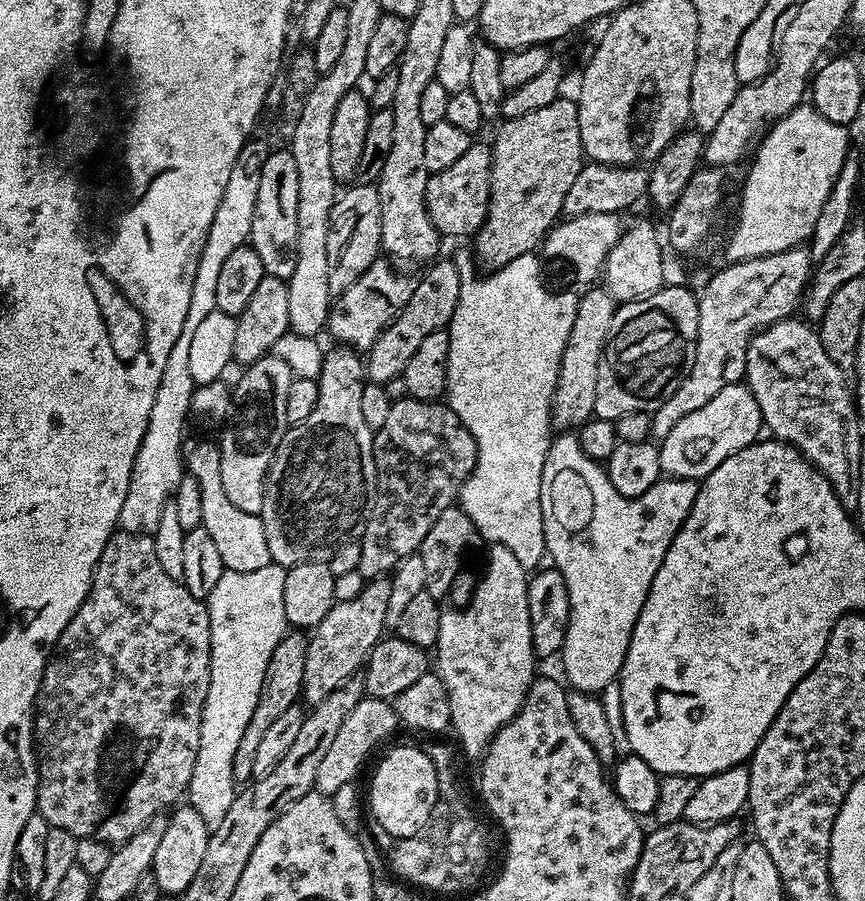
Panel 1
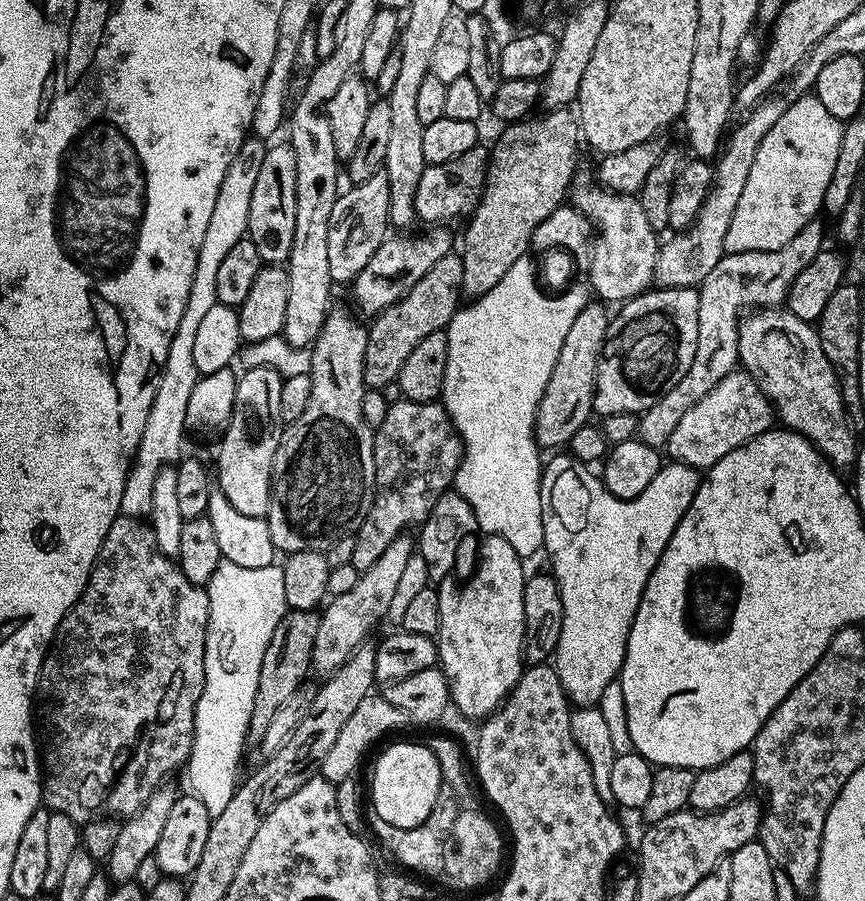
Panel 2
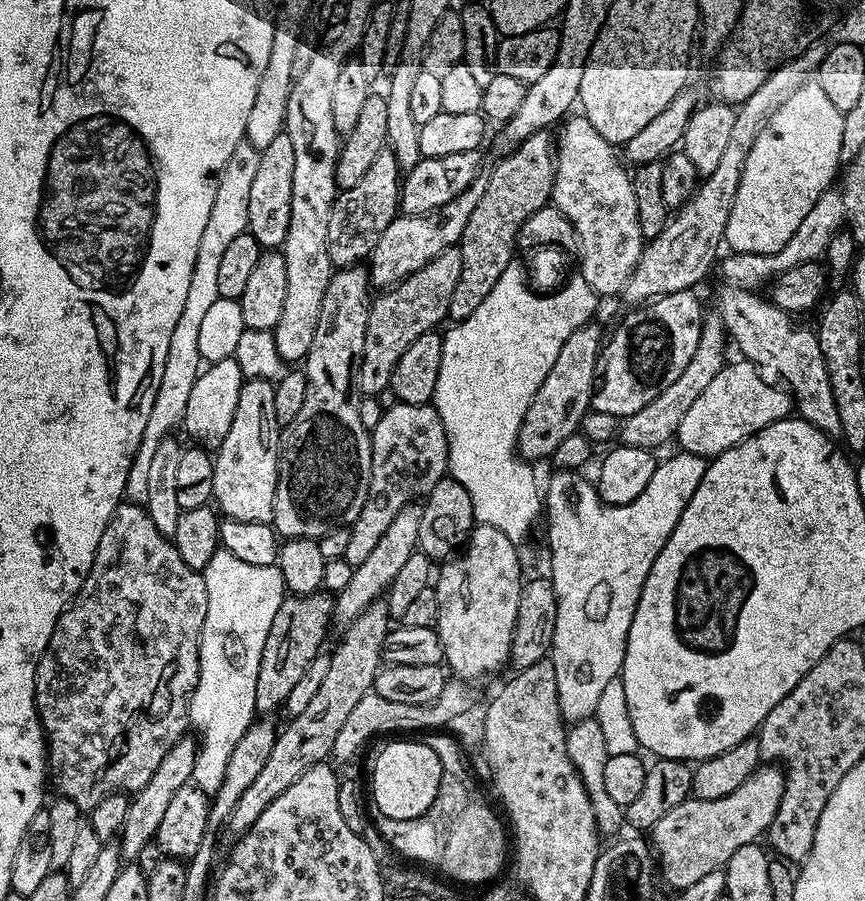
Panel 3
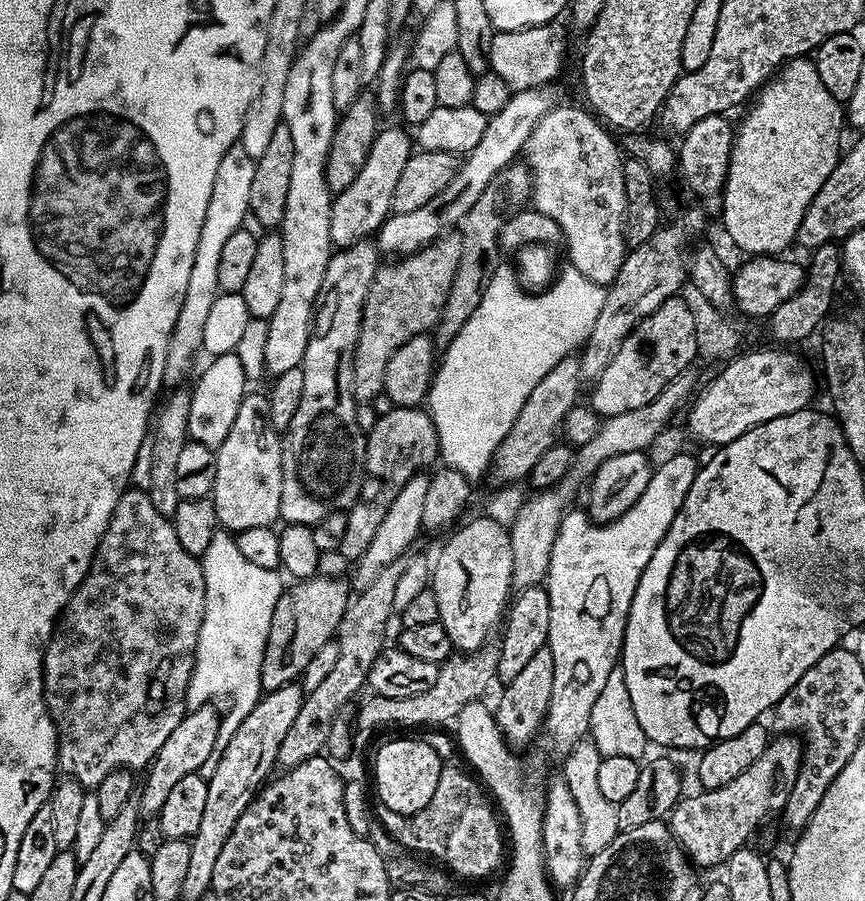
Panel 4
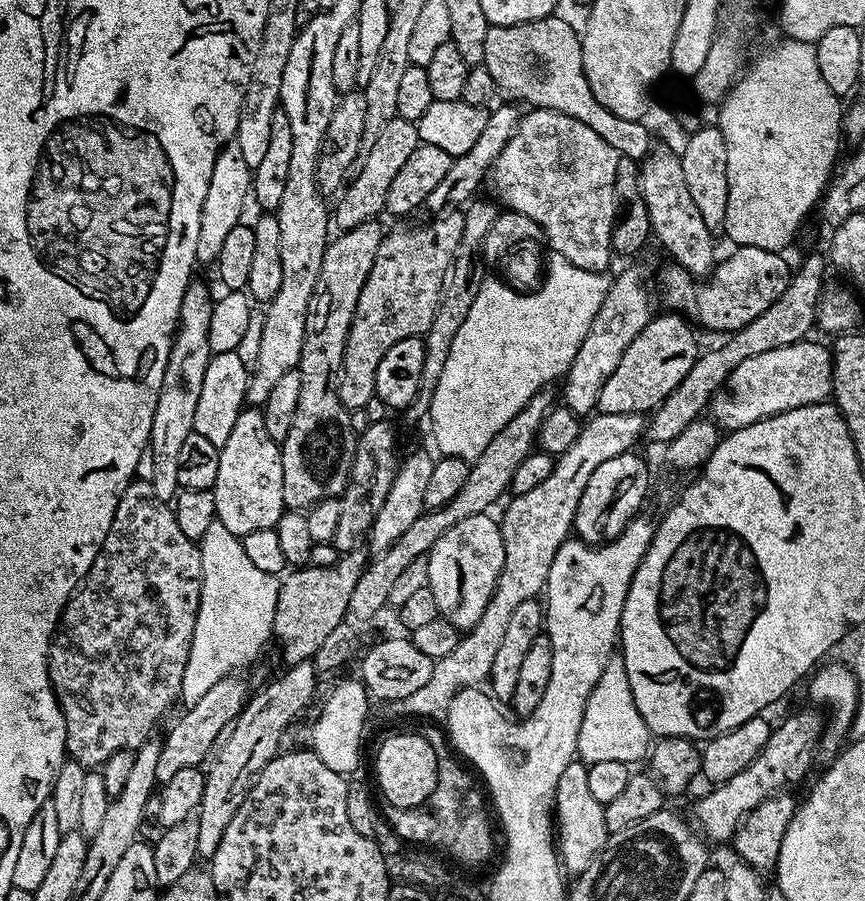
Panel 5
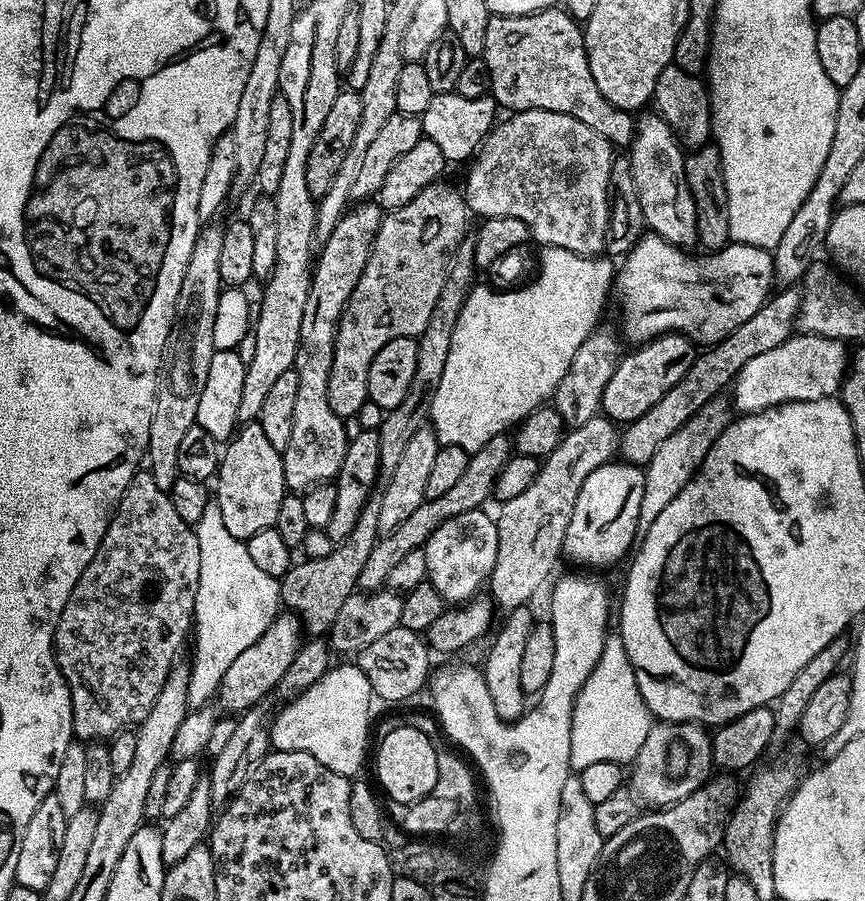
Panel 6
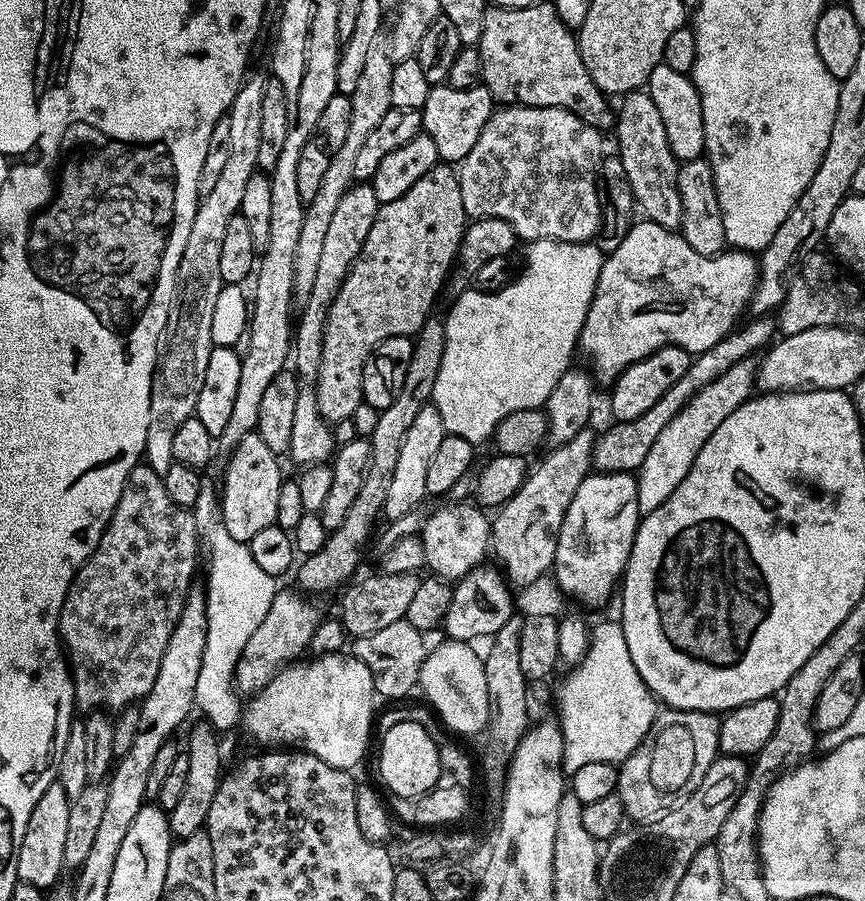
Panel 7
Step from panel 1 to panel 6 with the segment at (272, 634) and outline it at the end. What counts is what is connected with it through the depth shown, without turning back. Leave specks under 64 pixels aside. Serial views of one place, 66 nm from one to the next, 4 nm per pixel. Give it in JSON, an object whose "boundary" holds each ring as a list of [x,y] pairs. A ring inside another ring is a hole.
{"boundary":[[[215,502],[206,506],[206,514],[194,525],[200,551],[198,594],[194,617],[194,644],[196,653],[190,659],[190,690],[188,707],[203,708],[208,699],[220,690],[222,674],[242,650],[254,646],[281,611],[280,580],[266,574],[252,559],[245,541],[234,538],[222,522],[222,510]]]}

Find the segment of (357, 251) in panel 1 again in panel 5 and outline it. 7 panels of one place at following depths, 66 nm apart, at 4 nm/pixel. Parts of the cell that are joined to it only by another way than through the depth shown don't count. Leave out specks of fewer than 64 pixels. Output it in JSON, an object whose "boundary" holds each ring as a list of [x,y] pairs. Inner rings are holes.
{"boundary":[[[397,115],[390,122],[386,122],[385,128],[378,133],[374,146],[370,146],[370,150],[363,153],[362,170],[358,170],[358,174],[347,181],[346,187],[335,201],[334,224],[335,227],[337,224],[337,229],[362,226],[362,222],[377,219],[384,212],[386,193],[390,191],[398,170],[410,159],[410,154],[414,154],[419,144],[420,135],[416,129],[416,121],[403,120]]]}

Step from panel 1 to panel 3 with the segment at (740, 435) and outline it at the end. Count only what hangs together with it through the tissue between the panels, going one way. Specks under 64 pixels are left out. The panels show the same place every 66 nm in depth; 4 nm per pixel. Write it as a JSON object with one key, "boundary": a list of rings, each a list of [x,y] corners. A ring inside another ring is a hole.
{"boundary":[[[743,358],[725,363],[724,368],[710,381],[710,386],[698,394],[690,410],[682,414],[674,440],[683,451],[705,458],[715,458],[742,442],[747,436],[785,419],[793,411],[791,395],[783,387],[769,382],[755,364]]]}

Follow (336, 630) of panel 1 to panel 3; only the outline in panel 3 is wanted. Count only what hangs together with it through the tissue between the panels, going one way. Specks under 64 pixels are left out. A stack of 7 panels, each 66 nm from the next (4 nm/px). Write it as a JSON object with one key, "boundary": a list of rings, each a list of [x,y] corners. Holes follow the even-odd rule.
{"boundary":[[[409,502],[390,522],[390,530],[378,538],[374,551],[366,557],[362,566],[354,568],[350,582],[334,596],[334,620],[337,625],[347,626],[351,620],[358,618],[373,602],[381,599],[394,582],[394,578],[402,571],[402,565],[410,559],[410,554],[418,551],[418,525],[422,522],[422,507],[419,503]]]}

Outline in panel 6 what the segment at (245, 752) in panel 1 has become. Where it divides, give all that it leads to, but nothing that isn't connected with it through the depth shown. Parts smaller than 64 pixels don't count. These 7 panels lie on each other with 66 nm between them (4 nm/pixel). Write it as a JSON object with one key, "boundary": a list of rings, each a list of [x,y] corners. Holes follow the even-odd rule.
{"boundary":[[[373,494],[366,502],[366,506],[362,510],[362,514],[358,514],[358,522],[354,522],[354,530],[350,530],[350,534],[342,541],[341,544],[335,545],[324,558],[307,558],[293,563],[288,572],[280,580],[280,603],[287,611],[292,612],[300,619],[303,631],[309,637],[320,638],[332,631],[332,623],[334,618],[338,618],[338,610],[342,610],[342,602],[346,602],[346,598],[350,598],[352,592],[358,588],[358,574],[362,574],[362,566],[368,561],[370,550],[374,550],[376,541],[380,539],[382,533],[378,526],[378,514],[382,511],[382,502],[379,495]]]}

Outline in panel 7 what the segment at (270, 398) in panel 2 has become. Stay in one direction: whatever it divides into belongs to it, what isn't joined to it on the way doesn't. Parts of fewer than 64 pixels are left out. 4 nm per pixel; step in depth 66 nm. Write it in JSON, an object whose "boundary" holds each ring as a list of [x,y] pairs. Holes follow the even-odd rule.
{"boundary":[[[257,432],[246,434],[238,446],[231,449],[228,466],[224,470],[224,493],[218,496],[218,516],[231,536],[242,541],[250,541],[254,534],[266,530],[276,522],[278,514],[278,490],[282,473],[277,453],[262,442]]]}

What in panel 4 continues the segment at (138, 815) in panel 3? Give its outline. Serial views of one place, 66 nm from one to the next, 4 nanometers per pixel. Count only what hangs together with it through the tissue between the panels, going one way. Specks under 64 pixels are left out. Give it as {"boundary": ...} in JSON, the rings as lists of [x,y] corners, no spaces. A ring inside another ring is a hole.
{"boundary":[[[215,703],[203,704],[185,712],[182,722],[178,722],[177,729],[170,734],[170,738],[166,738],[162,750],[158,750],[158,754],[148,765],[146,769],[148,778],[145,782],[143,780],[142,789],[138,794],[138,807],[145,817],[155,817],[162,810],[175,784],[182,782],[186,774],[199,772],[206,758],[210,758],[217,751],[222,740],[220,734],[222,712],[216,708],[219,707]]]}

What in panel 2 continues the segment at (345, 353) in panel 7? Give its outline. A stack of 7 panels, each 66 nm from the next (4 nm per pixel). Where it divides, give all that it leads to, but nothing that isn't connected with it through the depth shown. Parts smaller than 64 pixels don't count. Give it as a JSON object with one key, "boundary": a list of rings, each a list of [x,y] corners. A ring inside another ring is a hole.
{"boundary":[[[449,254],[439,262],[434,262],[426,270],[426,278],[415,284],[394,306],[382,310],[371,321],[366,342],[366,362],[364,363],[364,383],[368,388],[378,388],[396,383],[398,374],[406,362],[406,357],[414,351],[414,346],[426,338],[426,334],[443,332],[452,321],[462,300],[462,262],[459,255]]]}

